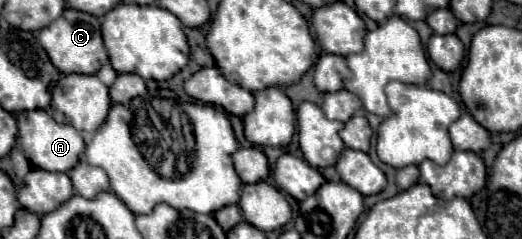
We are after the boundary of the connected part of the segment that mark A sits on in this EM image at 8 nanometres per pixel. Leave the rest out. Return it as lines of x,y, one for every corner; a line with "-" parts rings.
45,110
19,112
17,126
19,126
19,144
23,148
23,154
35,168
49,172
69,172
83,156
85,142
79,130
75,130
71,124
55,122
53,116

